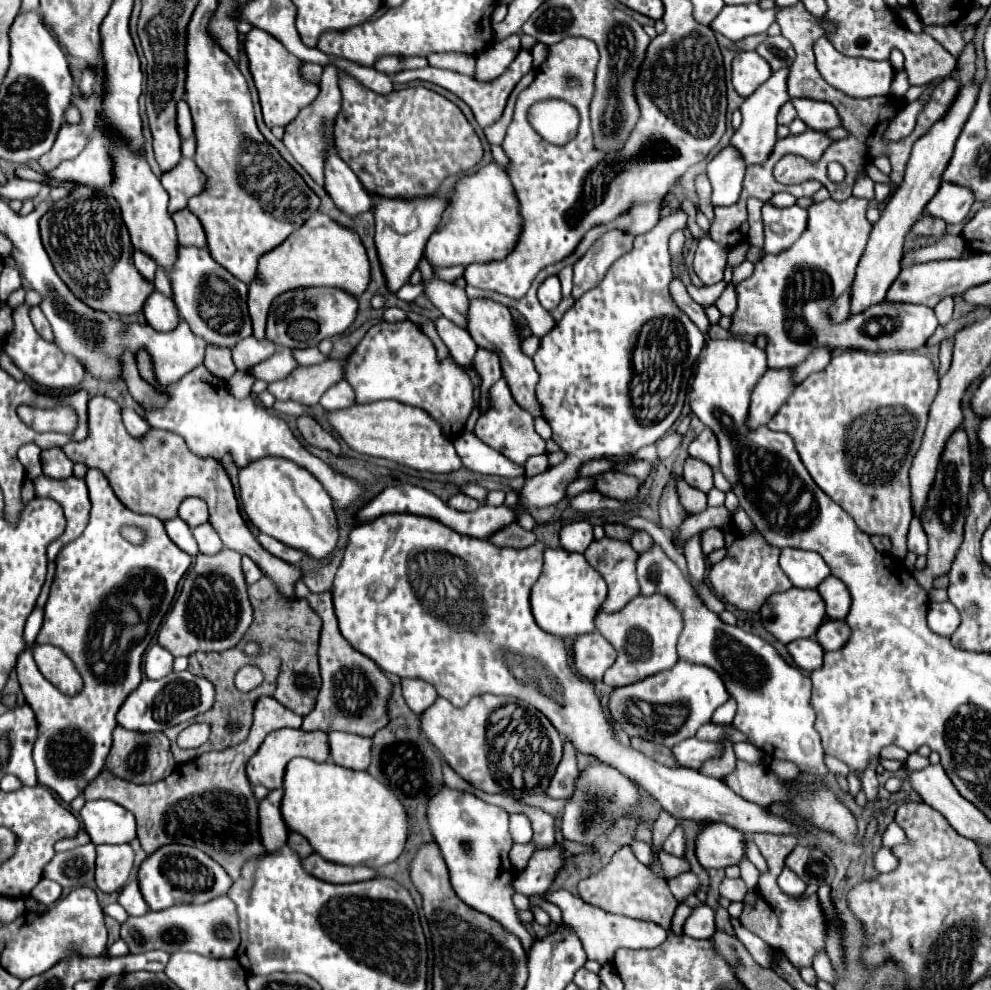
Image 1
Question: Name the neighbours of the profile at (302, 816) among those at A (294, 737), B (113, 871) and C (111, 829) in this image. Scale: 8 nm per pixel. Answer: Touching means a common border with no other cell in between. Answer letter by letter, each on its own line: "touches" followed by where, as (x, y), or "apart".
A: touches (303, 757)
B: apart
C: apart

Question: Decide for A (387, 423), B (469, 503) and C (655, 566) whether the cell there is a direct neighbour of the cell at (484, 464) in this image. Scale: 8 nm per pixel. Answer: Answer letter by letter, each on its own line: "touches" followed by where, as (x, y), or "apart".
A: touches (457, 452)
B: apart
C: apart

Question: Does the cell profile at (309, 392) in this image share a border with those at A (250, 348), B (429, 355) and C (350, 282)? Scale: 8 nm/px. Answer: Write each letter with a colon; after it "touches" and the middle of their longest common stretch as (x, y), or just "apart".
A: apart
B: touches (345, 366)
C: apart

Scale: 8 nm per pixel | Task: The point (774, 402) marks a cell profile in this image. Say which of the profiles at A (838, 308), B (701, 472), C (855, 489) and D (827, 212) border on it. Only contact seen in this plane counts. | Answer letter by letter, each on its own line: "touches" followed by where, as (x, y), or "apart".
A: apart
B: apart
C: touches (781, 406)
D: touches (780, 368)

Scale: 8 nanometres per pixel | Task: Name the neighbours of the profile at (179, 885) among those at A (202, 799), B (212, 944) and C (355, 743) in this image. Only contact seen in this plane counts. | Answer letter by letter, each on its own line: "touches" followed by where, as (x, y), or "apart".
A: touches (200, 850)
B: touches (190, 903)
C: apart

